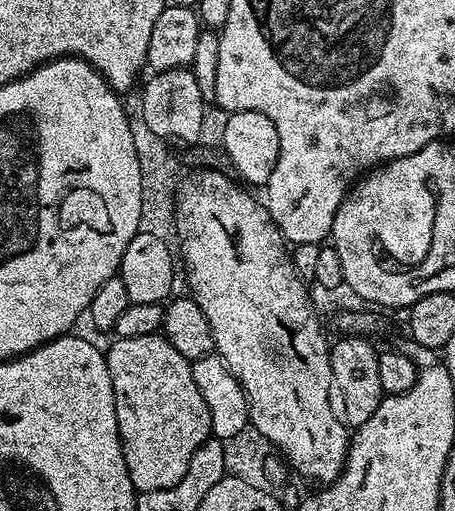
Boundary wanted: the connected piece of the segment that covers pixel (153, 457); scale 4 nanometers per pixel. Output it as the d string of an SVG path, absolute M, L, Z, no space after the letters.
M165 334L115 338L113 342L110 348L105 348L104 354L108 373L112 377L118 436L122 442L128 477L138 493L168 489L180 482L184 473L188 473L192 457L211 438L208 405L204 405L204 397L200 397L200 389L196 389L196 381L192 381L191 360L176 353Z

